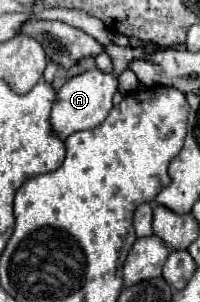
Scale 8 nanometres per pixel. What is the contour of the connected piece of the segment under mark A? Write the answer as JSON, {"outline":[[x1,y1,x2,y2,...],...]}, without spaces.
{"outline":[[98,68,78,74,74,78,70,78,58,92,56,92,56,100,52,106,52,114,50,114,50,126,52,132,64,140,66,136,78,132,78,130,90,130,96,128,98,124,102,124,102,120,106,120,110,108,112,108,112,96,118,90,118,78,114,74,104,74]]}

